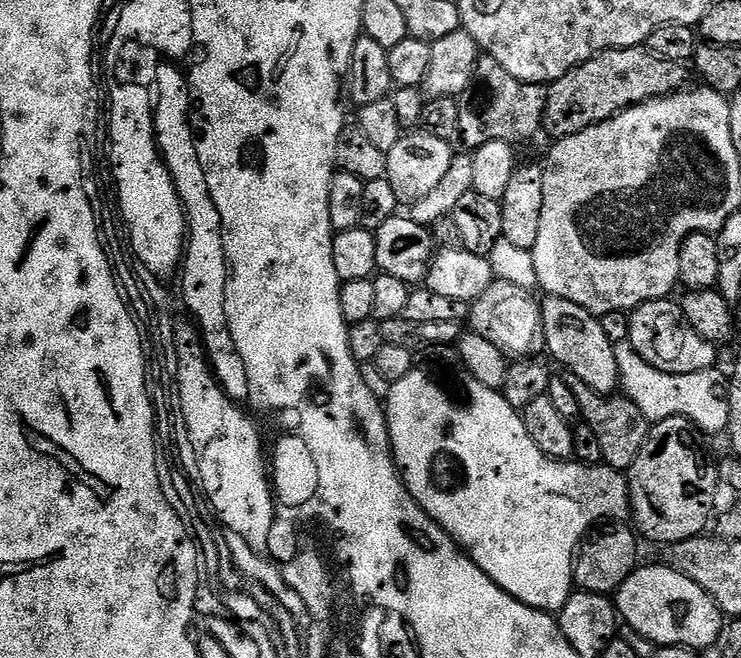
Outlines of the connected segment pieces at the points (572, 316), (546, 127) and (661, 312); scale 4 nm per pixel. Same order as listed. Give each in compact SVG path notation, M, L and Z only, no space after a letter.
M548 296L540 304L540 326L542 329L542 344L548 347L548 352L561 364L565 373L577 376L590 390L600 396L610 396L617 391L620 383L617 362L614 358L616 345L606 338L599 319L569 300L557 296Z
M647 47L639 48L607 48L599 52L577 68L572 68L562 78L558 78L548 88L548 101L544 111L543 135L552 136L553 141L565 140L568 136L578 134L595 124L606 122L610 117L625 112L636 104L644 104L655 96L670 96L673 92L681 91L689 83L689 69L678 62L666 62L654 54L650 54Z
M671 299L651 300L631 313L627 343L650 366L666 374L698 374L707 368L715 369L717 345L706 342L684 321L679 303Z

